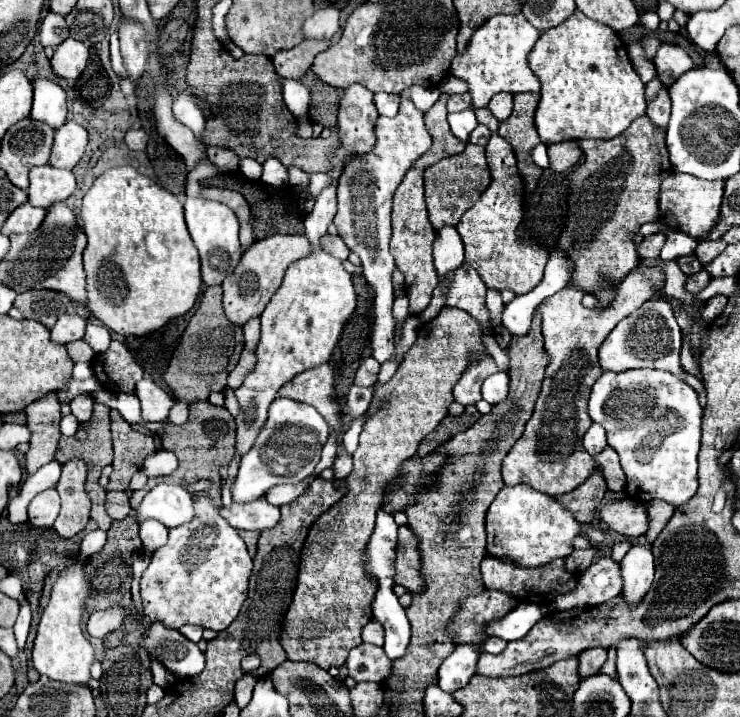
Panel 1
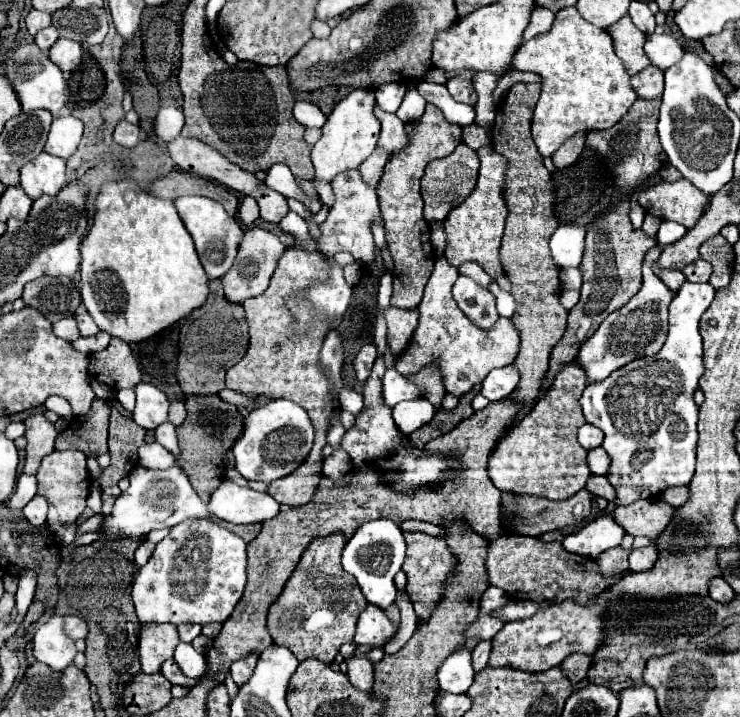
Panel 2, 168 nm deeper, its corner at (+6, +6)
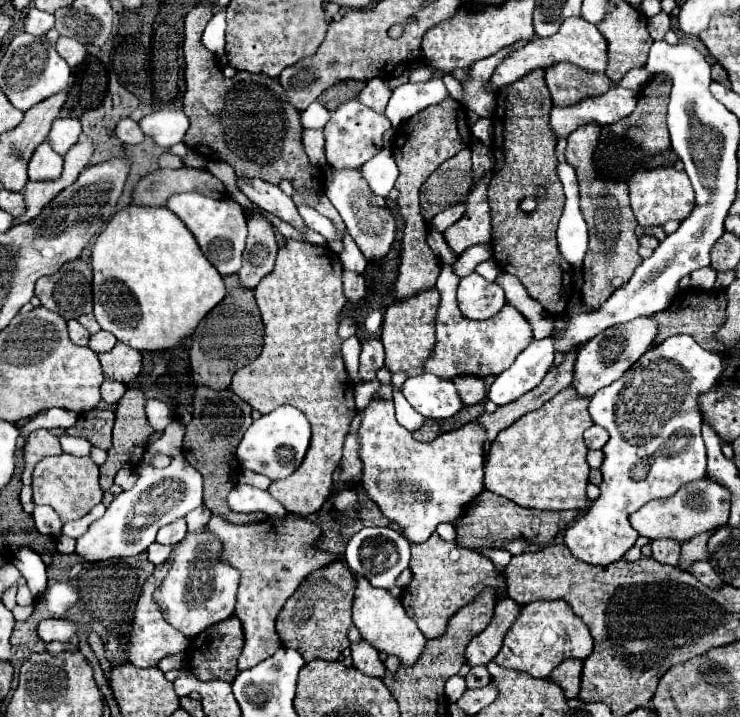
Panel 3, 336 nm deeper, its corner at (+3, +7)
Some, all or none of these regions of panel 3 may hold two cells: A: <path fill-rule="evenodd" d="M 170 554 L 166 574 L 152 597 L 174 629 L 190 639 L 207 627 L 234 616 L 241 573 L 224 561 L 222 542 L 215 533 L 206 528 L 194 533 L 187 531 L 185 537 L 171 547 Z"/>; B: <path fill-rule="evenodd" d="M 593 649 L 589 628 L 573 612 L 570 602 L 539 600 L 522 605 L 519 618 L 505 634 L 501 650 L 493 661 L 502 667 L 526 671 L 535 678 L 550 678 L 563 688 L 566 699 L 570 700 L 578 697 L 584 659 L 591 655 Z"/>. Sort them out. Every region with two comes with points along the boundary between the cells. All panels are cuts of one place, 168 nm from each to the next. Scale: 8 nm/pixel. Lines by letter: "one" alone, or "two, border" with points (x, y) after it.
A: one
B: two, border (583, 660), (575, 657), (563, 660), (550, 673), (550, 677)

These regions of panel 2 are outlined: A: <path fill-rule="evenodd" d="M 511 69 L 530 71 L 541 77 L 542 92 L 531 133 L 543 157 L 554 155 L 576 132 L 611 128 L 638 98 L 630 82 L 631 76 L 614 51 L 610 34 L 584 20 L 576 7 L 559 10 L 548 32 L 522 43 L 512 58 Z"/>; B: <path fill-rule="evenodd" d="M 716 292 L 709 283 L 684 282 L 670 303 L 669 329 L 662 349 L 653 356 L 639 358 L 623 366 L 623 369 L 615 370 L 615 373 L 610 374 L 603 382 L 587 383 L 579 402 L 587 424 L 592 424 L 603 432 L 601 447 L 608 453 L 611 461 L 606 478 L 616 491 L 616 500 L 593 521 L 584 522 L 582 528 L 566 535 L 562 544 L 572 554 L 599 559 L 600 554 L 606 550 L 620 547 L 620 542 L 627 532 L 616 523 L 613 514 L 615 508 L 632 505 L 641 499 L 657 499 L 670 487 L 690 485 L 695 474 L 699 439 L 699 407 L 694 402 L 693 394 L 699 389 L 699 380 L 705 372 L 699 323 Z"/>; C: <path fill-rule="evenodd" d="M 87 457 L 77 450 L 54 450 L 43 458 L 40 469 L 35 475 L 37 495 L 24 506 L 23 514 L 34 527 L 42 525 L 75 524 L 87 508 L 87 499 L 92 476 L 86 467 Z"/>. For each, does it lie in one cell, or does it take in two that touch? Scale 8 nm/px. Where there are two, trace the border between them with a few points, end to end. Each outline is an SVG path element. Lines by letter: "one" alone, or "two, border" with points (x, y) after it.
A: one
B: one
C: two, border (37, 495), (39, 494), (47, 502), (47, 524)

